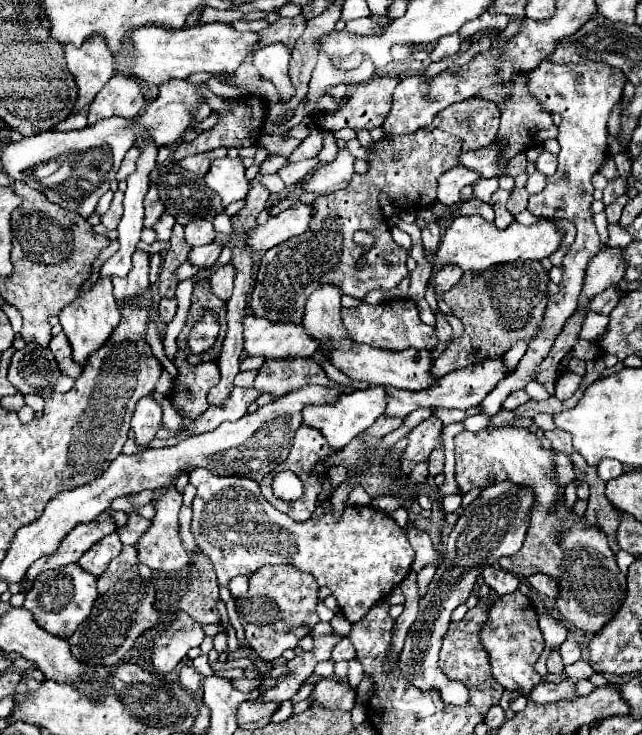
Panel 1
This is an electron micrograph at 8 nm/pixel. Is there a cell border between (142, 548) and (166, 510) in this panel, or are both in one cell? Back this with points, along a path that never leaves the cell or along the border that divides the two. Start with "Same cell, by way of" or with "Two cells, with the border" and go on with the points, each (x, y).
Same cell, by way of (158, 531)

